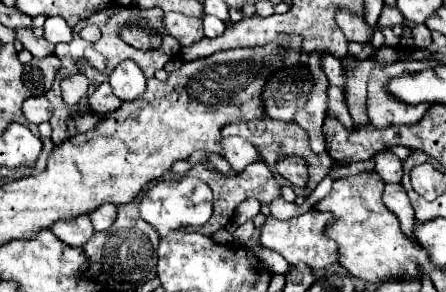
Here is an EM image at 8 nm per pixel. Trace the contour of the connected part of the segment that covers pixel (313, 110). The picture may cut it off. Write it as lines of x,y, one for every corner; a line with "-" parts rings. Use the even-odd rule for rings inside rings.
314,51
312,55
308,55
306,67
310,69
314,87
310,91
306,105
298,109
294,115
294,123
298,123
302,129
308,131
310,148
316,155
324,153
324,137
320,133
320,127
322,127
326,109
328,109
328,95
326,95
328,79
320,65
320,55
322,51

